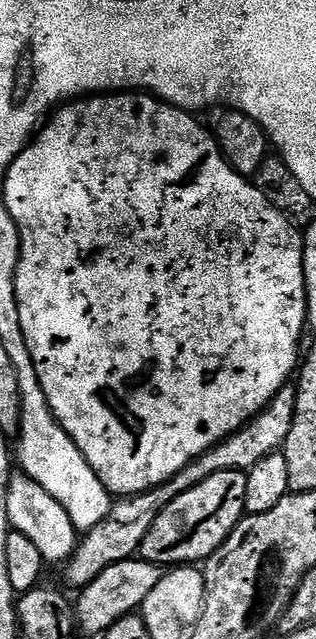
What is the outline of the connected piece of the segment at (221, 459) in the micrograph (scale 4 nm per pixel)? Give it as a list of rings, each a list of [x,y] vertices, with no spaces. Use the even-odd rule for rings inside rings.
[[[296,387],[281,388],[277,397],[248,424],[244,424],[237,432],[232,432],[226,440],[215,447],[199,454],[199,458],[183,466],[179,474],[167,478],[167,482],[134,496],[114,499],[110,503],[107,518],[100,520],[90,532],[84,533],[78,539],[76,548],[60,569],[61,580],[66,584],[64,587],[74,588],[74,590],[83,589],[91,582],[95,582],[95,578],[99,578],[99,574],[103,574],[107,566],[115,566],[115,562],[134,559],[140,553],[143,538],[147,538],[147,530],[155,526],[155,518],[159,518],[159,514],[163,514],[163,510],[167,510],[167,506],[171,506],[171,502],[175,502],[179,494],[187,494],[187,490],[199,486],[199,482],[211,478],[211,474],[247,473],[251,470],[251,466],[255,466],[255,462],[267,458],[272,452],[282,451],[287,442],[287,434],[291,432],[293,407],[296,401]]]

